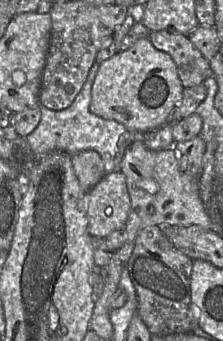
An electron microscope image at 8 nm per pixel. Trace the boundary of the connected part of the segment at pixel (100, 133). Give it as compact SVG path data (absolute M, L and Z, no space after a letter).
M94 62L87 78L75 97L72 104L60 111L51 110L44 105L39 105L41 119L35 130L25 137L30 148L36 156L36 161L45 154L60 150L74 154L84 150L94 150L99 153L104 163L105 173L120 171L120 162L127 147L134 141L141 141L153 151L164 150L174 147L171 131L172 123L168 122L158 129L140 132L126 128L123 124L114 120L103 119L90 112L91 88L98 71L99 63Z

